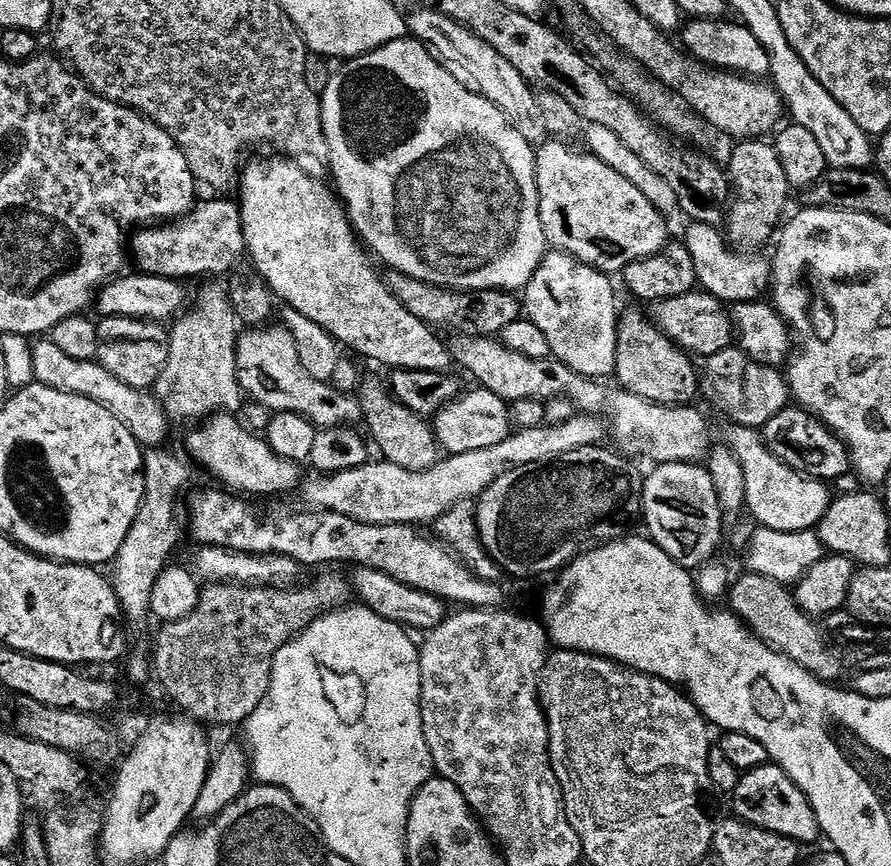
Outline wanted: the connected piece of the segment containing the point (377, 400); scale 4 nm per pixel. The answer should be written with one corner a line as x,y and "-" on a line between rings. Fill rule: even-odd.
365,377
357,389
356,397
364,416
364,424
368,428
375,444
382,452
381,457
408,471
426,471
439,461
440,452
435,433
428,428
423,417
414,416
408,408
402,406
390,395
389,389
381,382

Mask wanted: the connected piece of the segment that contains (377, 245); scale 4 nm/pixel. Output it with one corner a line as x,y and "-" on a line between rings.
415,38
395,40
364,56
354,56
337,68
340,69
329,78
328,85
322,91
320,114
328,143
327,163
332,164
332,176
336,179
334,188
359,239
373,253
376,251
388,263
389,269
427,284
435,284
437,288
454,288
462,292
495,288
502,288
506,292
523,290
538,270
546,252
540,221
540,195
536,189
536,153
533,145
528,145
531,144
529,137
518,134
518,130
512,127
512,123
504,117
502,110
498,110
498,106
494,106
494,102
478,92
464,89

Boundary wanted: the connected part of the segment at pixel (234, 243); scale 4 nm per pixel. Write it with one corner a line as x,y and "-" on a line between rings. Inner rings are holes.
201,199
187,216
178,220
164,222
159,226
141,227
131,237
130,256
131,259
132,256
136,259
136,264
140,267
137,269
143,275
161,276
167,280
181,282
188,282
191,276
224,278
241,263
240,259
245,259
246,249
239,203
235,199
212,199
216,200

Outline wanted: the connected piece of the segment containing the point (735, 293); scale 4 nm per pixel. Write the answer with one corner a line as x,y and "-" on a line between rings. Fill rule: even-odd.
692,222
687,226
688,233
682,237
682,243
694,262
696,279
703,291
709,292
721,302
760,300
763,292
765,295
770,284
770,264
765,257
763,260
760,254
745,254
743,251
733,250
711,224

